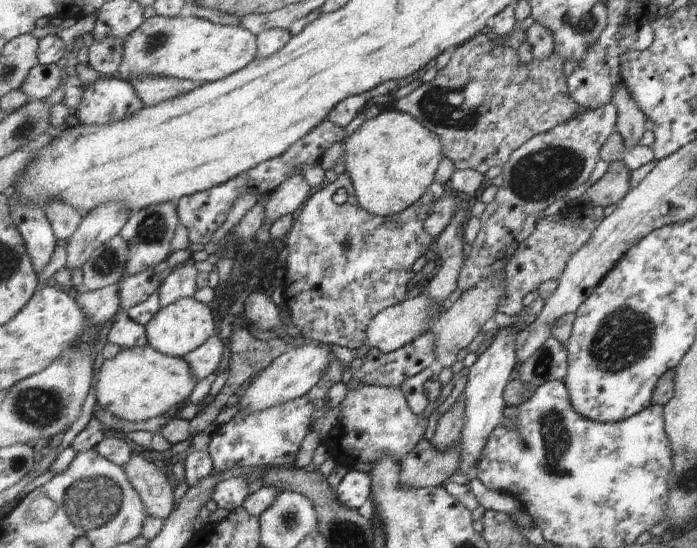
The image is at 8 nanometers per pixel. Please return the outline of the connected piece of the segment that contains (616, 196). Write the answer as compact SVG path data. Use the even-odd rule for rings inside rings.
M613 162L609 166L609 172L601 177L595 186L591 185L589 192L585 194L587 200L591 200L591 207L616 205L630 189L629 175L629 171L623 168L621 162Z

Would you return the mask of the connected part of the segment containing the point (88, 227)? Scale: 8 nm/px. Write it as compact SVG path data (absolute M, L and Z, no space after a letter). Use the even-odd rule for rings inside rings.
M107 203L83 217L77 232L65 244L65 266L82 269L90 254L107 239L117 236L127 224L131 211L120 203Z

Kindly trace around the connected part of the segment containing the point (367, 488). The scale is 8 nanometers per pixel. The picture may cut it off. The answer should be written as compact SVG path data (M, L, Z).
M350 470L336 488L341 505L353 510L366 510L370 500L372 478L369 472Z

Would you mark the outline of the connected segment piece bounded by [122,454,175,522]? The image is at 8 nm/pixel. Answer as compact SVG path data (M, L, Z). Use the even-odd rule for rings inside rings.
M135 454L131 461L122 466L131 484L142 495L146 511L150 517L164 522L175 508L175 483L153 462Z

